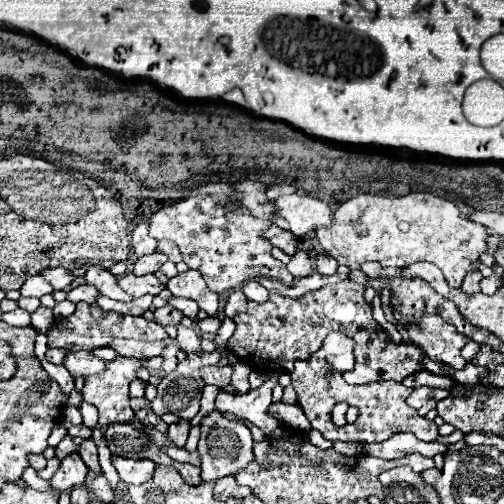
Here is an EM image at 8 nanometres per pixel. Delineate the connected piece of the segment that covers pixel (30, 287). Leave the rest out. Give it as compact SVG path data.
M34 275L22 285L20 293L22 293L22 297L42 297L46 293L52 293L52 287L42 277Z

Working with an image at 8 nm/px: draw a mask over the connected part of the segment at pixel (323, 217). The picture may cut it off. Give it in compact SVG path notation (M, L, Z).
M282 195L274 201L276 213L290 223L290 231L298 237L306 235L312 229L332 225L330 207L310 195Z

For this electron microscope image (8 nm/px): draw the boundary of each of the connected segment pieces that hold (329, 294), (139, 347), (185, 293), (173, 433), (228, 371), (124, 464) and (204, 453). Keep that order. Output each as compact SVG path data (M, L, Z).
M344 279L336 285L324 285L318 291L310 291L298 299L270 295L266 303L248 303L246 313L234 317L236 331L230 337L232 353L256 371L282 371L290 373L296 359L308 359L322 347L322 339L332 331L340 331L354 339L354 357L356 367L344 373L348 383L364 381L382 381L394 379L402 381L406 375L422 371L422 359L426 353L414 341L394 343L386 331L372 317L372 303L364 299L364 285L358 285L350 279Z
M116 339L112 341L112 349L122 355L122 357L154 357L154 355L162 355L164 349L164 341L154 341L154 343L144 343L144 341L128 341L128 339Z
M186 271L186 273L180 273L172 279L168 279L168 285L166 285L174 297L186 297L186 299L192 299L198 303L198 307L202 311L206 311L210 317L218 313L220 309L220 299L218 299L218 293L212 293L208 287L206 287L206 281L202 277L200 271Z
M178 421L178 423L172 423L172 425L170 425L170 429L168 429L166 435L168 435L170 443L174 443L176 447L184 447L184 445L186 445L188 431L190 431L188 421Z
M212 365L212 367L204 367L202 369L202 377L204 377L206 383L224 389L226 385L230 385L232 371L234 371L232 365Z
M112 455L112 463L114 463L120 479L124 483L132 483L132 485L142 485L144 481L148 481L156 467L156 463L150 459L124 459L118 455Z
M214 409L208 415L202 417L200 421L200 443L198 443L198 455L200 455L200 469L202 469L202 479L204 481L216 481L226 475L236 475L242 471L248 463L254 461L252 453L252 433L242 421L232 421L226 419L222 411Z

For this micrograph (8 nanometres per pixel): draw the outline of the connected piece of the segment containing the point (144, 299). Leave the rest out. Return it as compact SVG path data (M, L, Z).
M98 295L96 303L104 309L104 311L114 311L114 313L122 313L122 315L142 315L150 305L152 305L152 295L142 295L138 299L132 299L130 303L122 303L122 301L112 301L104 295Z

